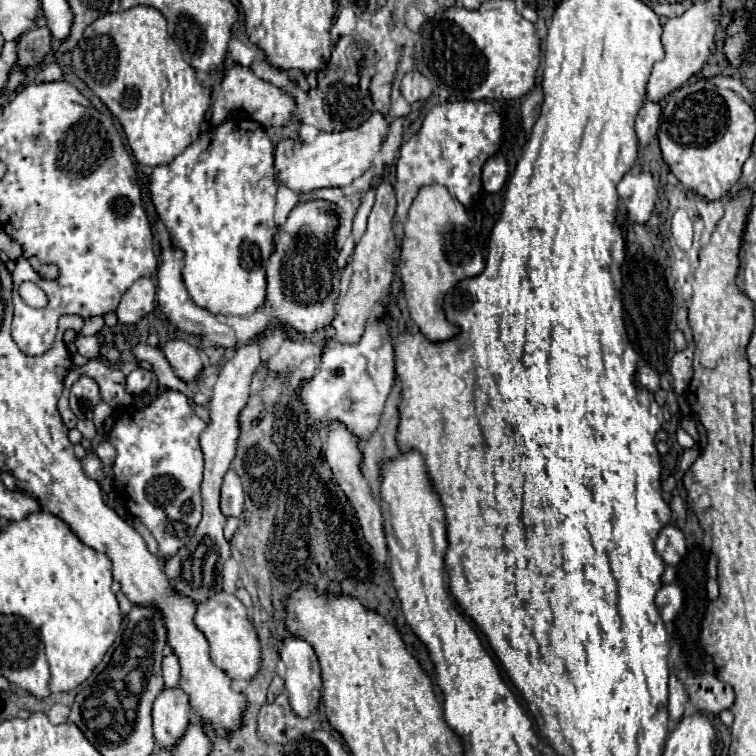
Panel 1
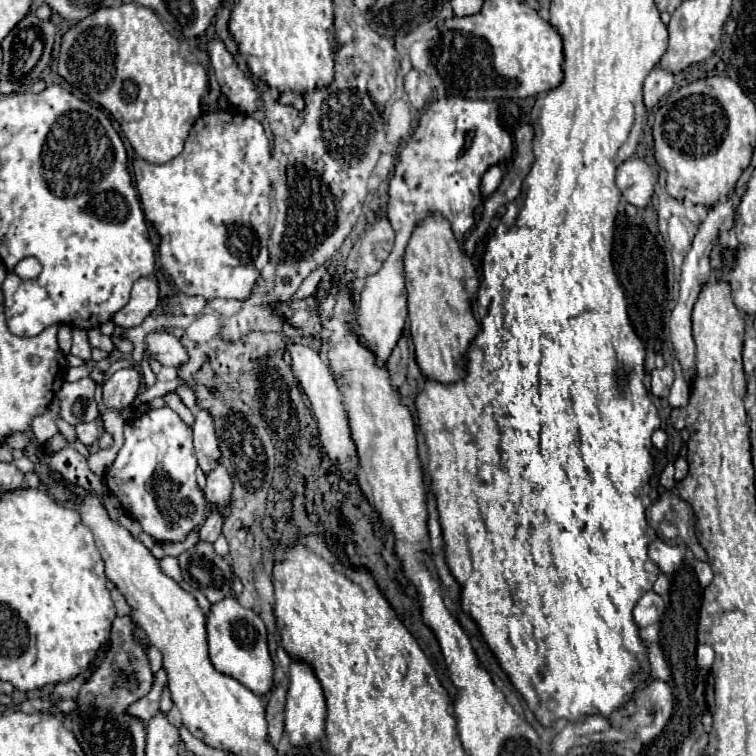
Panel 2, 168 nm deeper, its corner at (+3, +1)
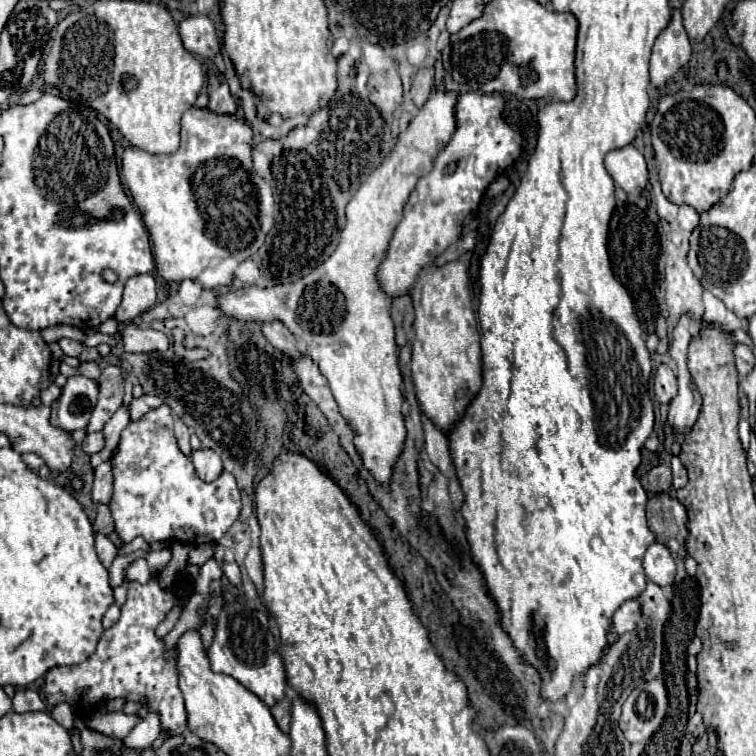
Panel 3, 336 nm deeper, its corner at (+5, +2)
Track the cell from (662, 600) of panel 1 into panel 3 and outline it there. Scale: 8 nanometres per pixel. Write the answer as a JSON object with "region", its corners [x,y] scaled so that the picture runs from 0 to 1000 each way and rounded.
{"region":[[[828,794],[810,817],[810,836],[815,841],[825,836],[836,836],[847,817],[849,817],[849,799],[844,794]]]}

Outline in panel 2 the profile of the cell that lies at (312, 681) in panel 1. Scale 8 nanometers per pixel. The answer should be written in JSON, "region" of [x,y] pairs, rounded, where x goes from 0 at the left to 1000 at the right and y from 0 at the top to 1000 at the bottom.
{"region":[[[386,874],[384,880],[384,909],[381,909],[381,925],[378,925],[376,943],[378,943],[378,970],[386,985],[399,988],[399,985],[423,980],[429,975],[429,951],[431,951],[429,917],[410,880],[399,874]]]}

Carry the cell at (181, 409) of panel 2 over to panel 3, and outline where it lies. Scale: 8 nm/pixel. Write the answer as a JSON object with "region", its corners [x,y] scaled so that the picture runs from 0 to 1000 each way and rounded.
{"region":[[[230,550],[230,571],[233,571],[233,579],[235,579],[235,590],[238,595],[251,603],[254,601],[254,593],[251,593],[251,569],[249,563],[241,558],[241,553]]]}

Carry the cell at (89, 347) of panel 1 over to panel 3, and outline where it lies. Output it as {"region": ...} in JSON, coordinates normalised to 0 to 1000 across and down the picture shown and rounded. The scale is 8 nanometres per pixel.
{"region":[[[82,447],[77,455],[79,455],[79,460],[85,463],[85,468],[87,468],[87,471],[106,471],[106,466],[111,463],[108,452],[101,452],[101,450],[90,450],[90,447]]]}

